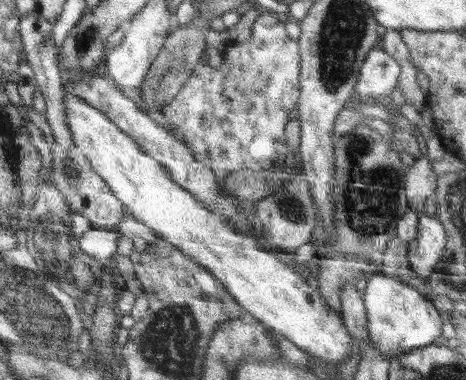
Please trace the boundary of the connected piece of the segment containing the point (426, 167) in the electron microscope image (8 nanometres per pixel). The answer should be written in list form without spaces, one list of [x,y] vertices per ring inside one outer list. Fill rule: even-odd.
[[[419,155],[410,166],[407,174],[408,204],[418,215],[422,214],[427,197],[434,196],[438,184],[438,175],[432,169],[428,157]]]

